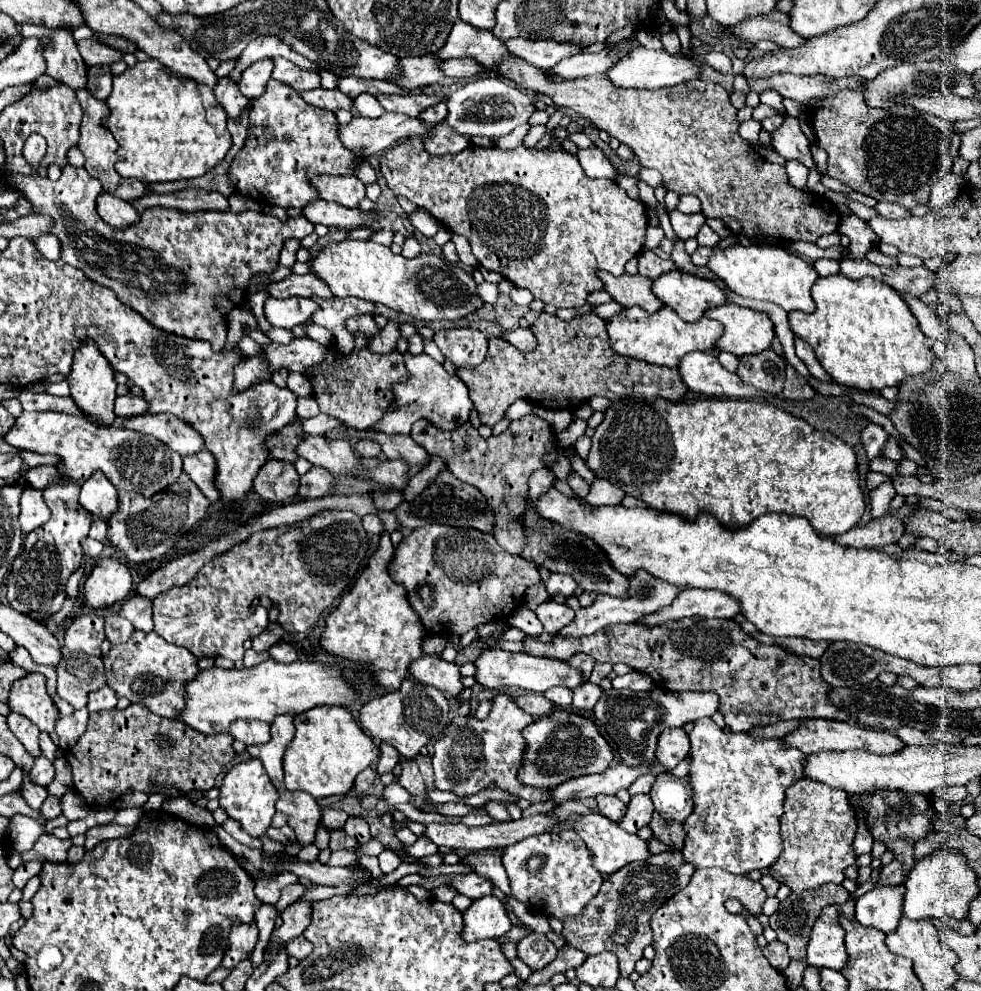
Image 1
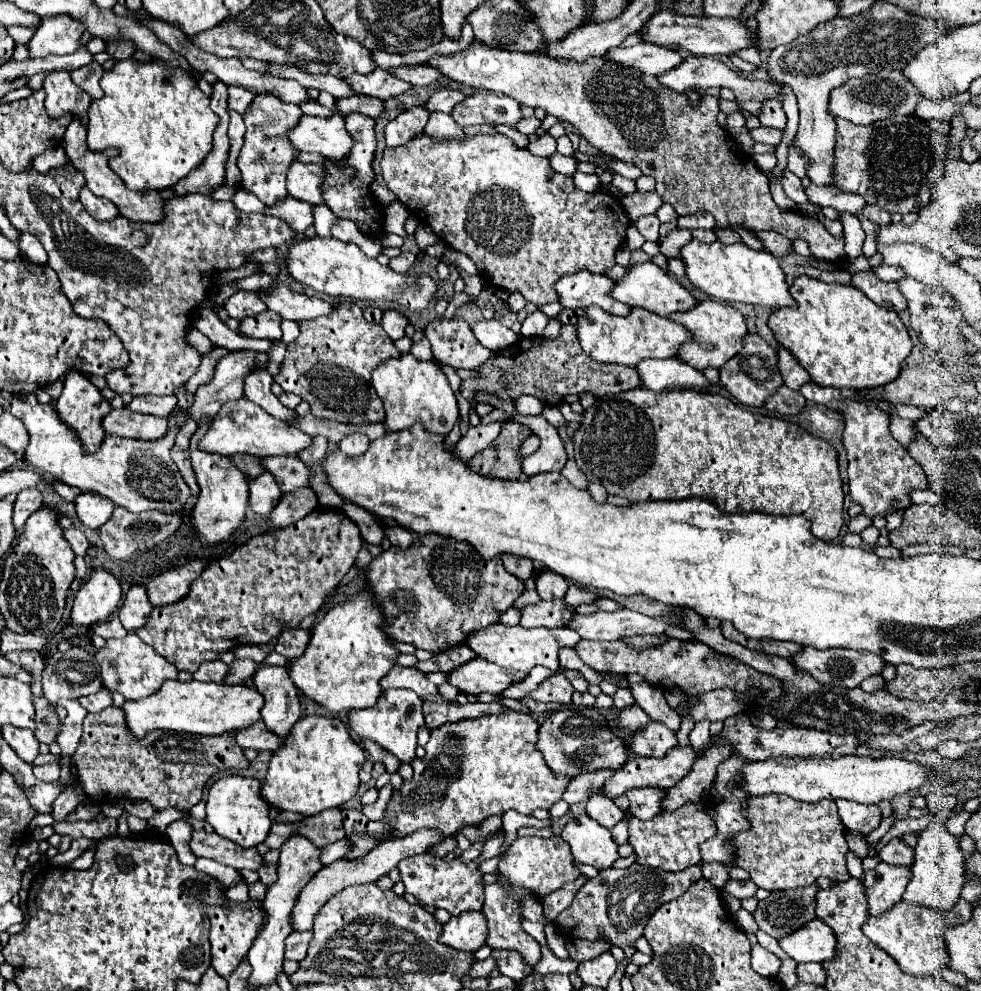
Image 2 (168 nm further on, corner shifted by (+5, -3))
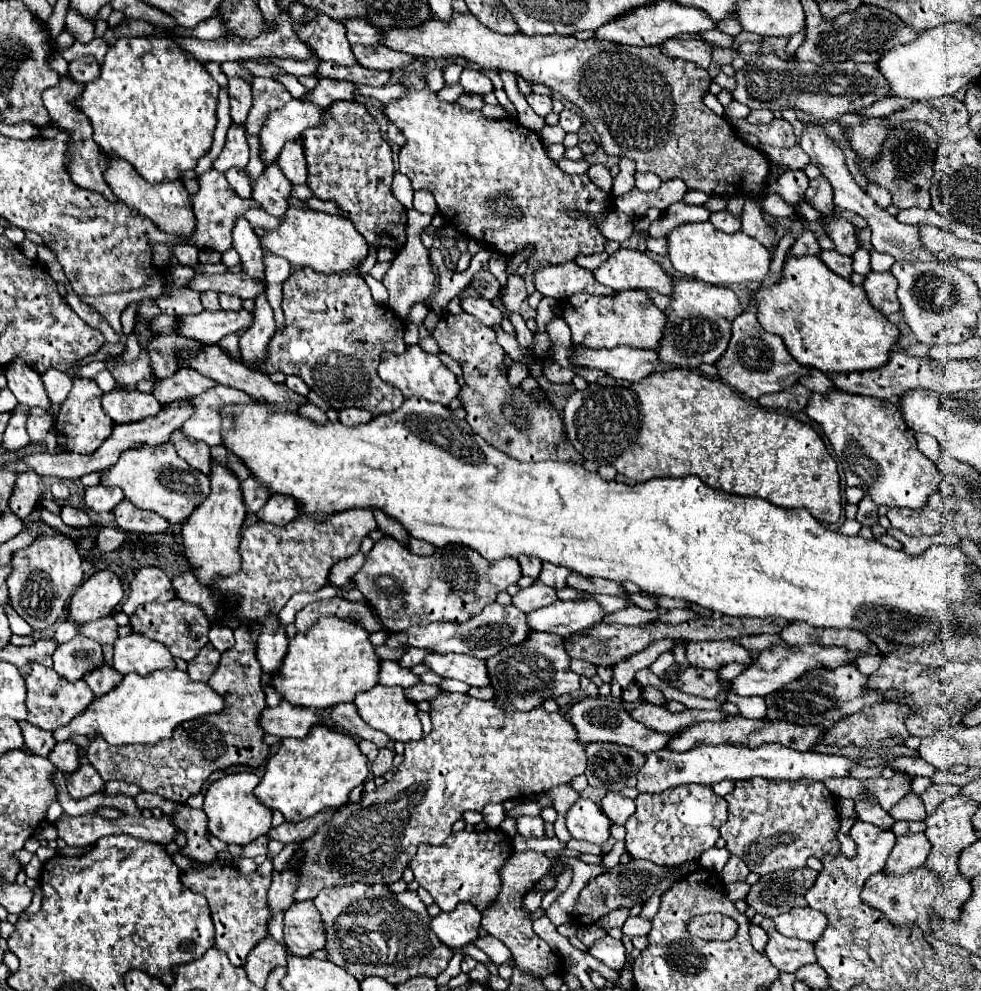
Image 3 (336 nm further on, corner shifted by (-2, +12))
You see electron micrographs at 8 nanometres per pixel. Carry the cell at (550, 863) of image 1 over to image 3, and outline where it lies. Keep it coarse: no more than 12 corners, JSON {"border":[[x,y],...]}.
{"border":[[517,817],[517,833],[545,839],[541,817]]}

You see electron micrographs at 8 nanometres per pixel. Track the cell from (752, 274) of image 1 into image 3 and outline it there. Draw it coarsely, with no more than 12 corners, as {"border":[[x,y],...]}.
{"border":[[711,221],[669,233],[669,259],[685,277],[753,283],[771,253],[747,233]]}

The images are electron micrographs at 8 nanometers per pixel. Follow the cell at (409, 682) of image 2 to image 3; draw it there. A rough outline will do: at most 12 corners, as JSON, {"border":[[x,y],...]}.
{"border":[[381,661],[381,685],[411,687],[421,677],[397,661]]}

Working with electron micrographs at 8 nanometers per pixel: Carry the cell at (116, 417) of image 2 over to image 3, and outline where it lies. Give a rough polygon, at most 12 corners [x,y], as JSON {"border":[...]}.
{"border":[[109,391],[103,411],[115,423],[157,415],[149,393]]}

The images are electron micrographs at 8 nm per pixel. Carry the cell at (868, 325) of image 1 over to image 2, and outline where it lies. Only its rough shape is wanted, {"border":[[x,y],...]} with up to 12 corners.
{"border":[[798,276],[776,342],[820,386],[892,382],[912,342],[860,290]]}

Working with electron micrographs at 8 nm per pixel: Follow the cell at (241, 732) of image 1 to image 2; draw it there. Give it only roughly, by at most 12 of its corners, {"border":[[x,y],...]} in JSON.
{"border":[[262,720],[236,732],[242,748],[276,752],[286,738]]}

